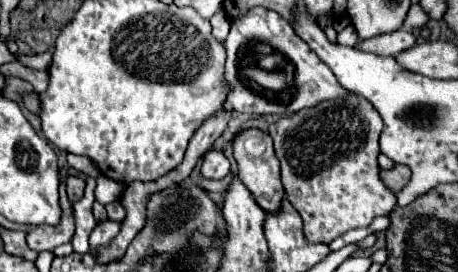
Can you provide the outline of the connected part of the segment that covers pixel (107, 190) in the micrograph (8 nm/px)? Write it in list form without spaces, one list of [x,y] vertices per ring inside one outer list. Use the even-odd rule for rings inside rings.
[[[103,174],[99,175],[96,183],[97,185],[94,191],[95,200],[101,202],[103,206],[107,206],[109,202],[119,200],[119,196],[125,191],[125,184],[119,184],[121,182],[115,182],[111,178],[105,178]]]

